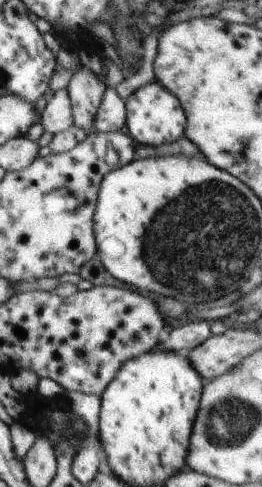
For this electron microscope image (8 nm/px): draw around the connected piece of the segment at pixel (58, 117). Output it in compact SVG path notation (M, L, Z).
M67 88L55 91L41 113L43 129L55 134L73 129L73 121L73 109Z

